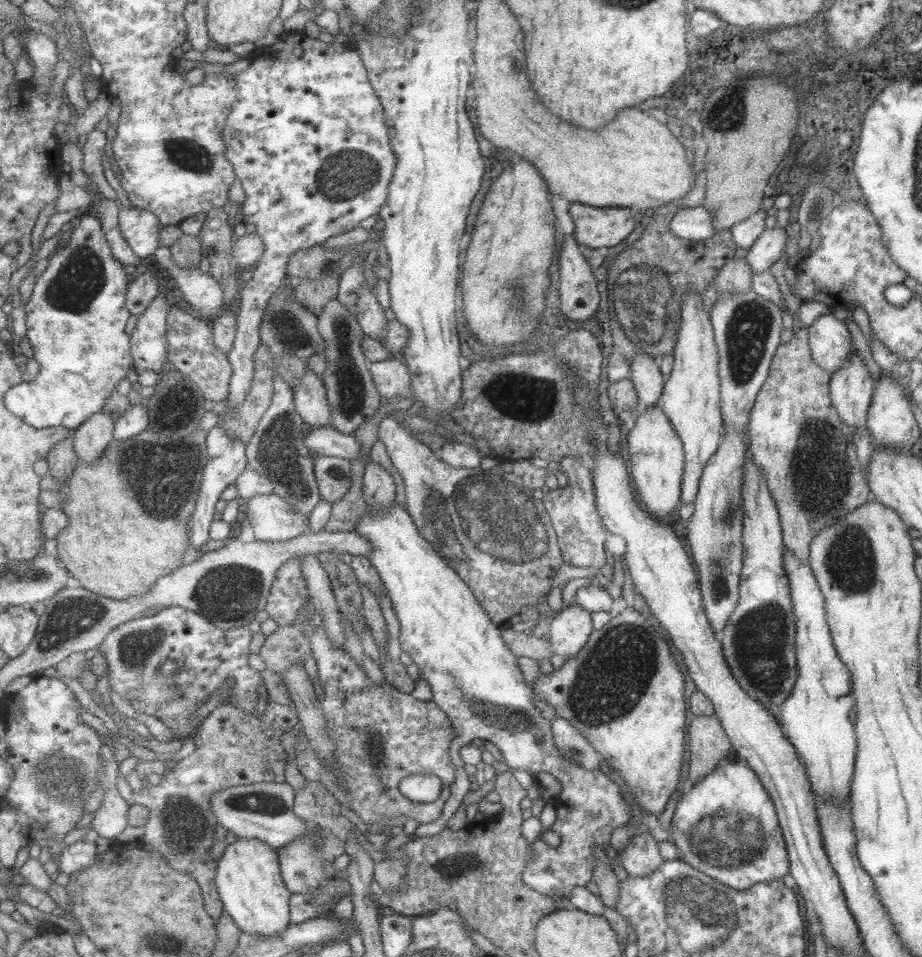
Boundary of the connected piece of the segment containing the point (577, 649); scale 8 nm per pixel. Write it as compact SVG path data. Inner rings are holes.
M578 602L568 605L551 624L551 641L555 654L567 660L581 654L582 649L593 635L593 613L582 608Z

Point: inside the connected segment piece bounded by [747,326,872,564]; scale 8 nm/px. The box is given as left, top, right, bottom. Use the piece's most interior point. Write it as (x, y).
(805, 450)

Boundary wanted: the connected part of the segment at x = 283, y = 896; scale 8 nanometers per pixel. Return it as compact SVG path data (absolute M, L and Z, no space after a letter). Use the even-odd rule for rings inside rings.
M239 838L219 861L217 883L225 908L252 936L282 936L293 925L293 892L285 881L281 855L272 844Z

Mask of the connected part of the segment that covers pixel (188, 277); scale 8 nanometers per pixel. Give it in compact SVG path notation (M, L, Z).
M161 246L152 260L176 278L177 285L185 295L184 303L191 305L199 316L216 319L224 312L224 288L210 272L204 273L199 268L188 270L180 266L174 260L173 250L169 246Z

